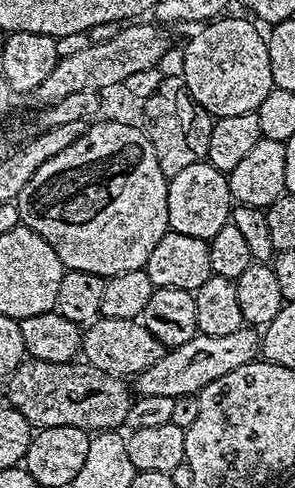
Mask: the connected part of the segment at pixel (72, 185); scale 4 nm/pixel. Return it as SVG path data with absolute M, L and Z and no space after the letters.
M97 120L83 131L75 144L59 152L59 156L51 156L51 160L47 160L31 180L27 180L16 204L21 225L47 240L66 270L95 272L106 279L119 272L145 269L151 252L155 252L155 244L170 233L168 191L169 179L165 177L163 168L159 168L155 148L151 148L151 140L147 140L144 129L129 126L123 120Z

